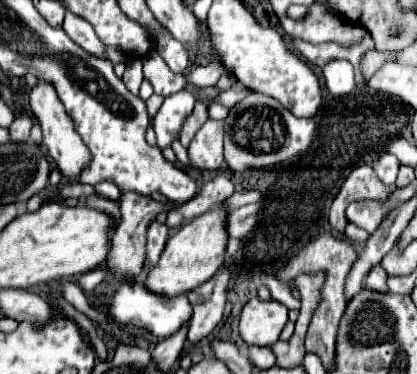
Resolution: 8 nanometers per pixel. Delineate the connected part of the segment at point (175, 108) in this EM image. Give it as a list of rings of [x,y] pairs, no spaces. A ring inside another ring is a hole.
[[[190,91],[174,93],[164,99],[160,111],[154,117],[154,131],[156,131],[156,145],[160,149],[170,147],[180,137],[180,125],[184,125],[184,117],[194,109],[194,95]]]

